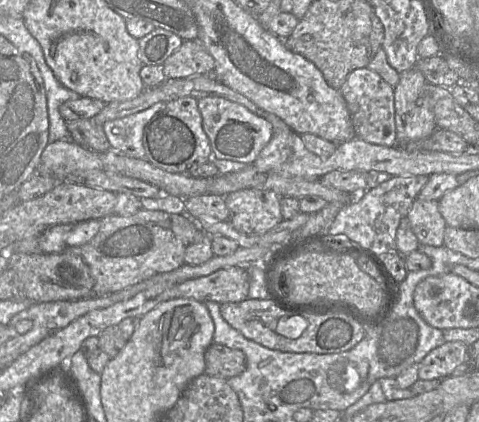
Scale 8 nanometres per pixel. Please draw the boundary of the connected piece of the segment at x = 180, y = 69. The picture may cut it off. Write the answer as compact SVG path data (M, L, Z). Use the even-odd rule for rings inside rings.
M185 40L162 64L166 79L213 73L215 61L198 40Z

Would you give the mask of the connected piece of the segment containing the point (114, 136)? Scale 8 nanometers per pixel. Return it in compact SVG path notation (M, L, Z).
M158 102L138 113L105 122L102 127L110 149L130 158L146 159L142 142L144 127L165 103Z

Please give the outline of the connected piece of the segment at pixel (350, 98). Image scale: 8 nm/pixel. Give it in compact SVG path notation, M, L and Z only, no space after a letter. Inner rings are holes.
M367 67L355 69L346 77L340 92L350 112L357 138L386 147L397 144L394 88L379 74Z

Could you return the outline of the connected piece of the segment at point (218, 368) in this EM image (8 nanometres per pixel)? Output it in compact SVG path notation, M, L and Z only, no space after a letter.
M212 343L205 351L205 373L224 379L238 376L246 370L247 358L243 351Z

